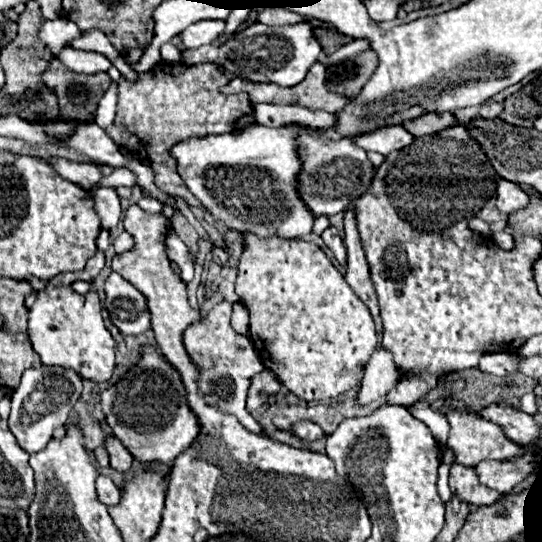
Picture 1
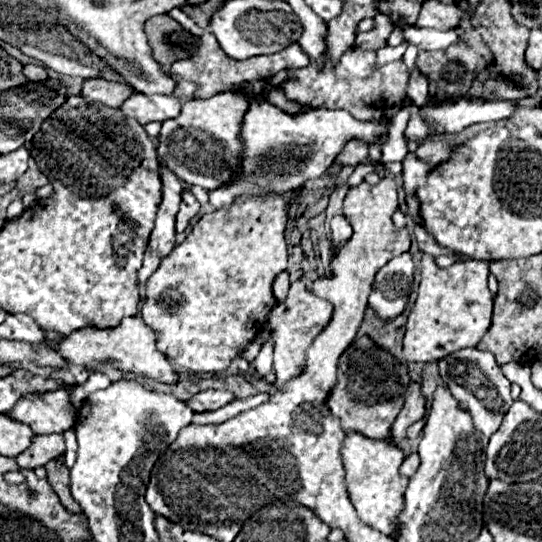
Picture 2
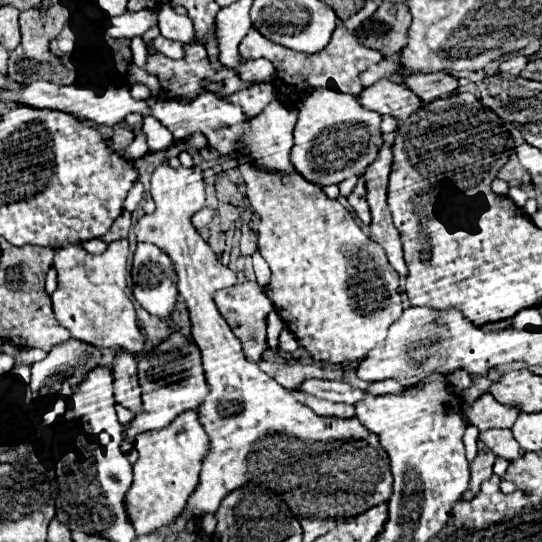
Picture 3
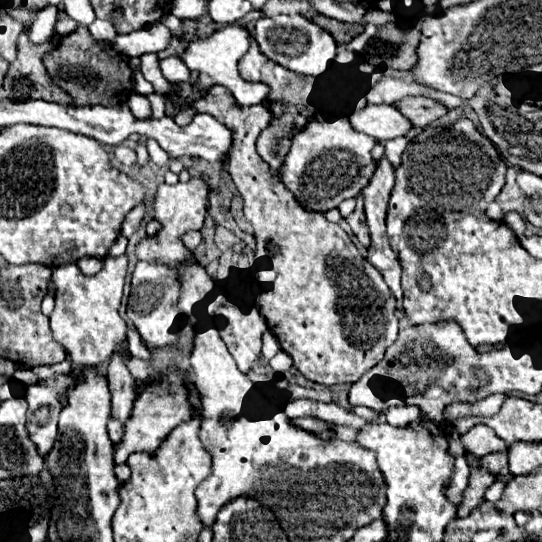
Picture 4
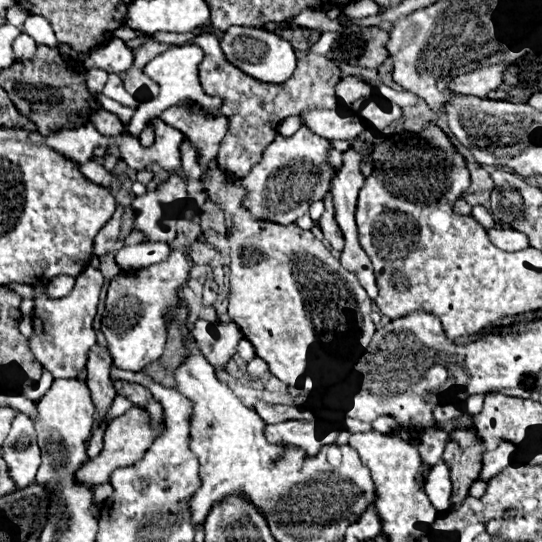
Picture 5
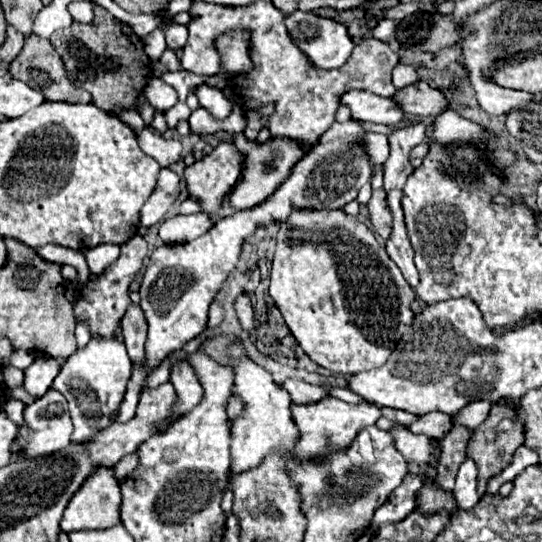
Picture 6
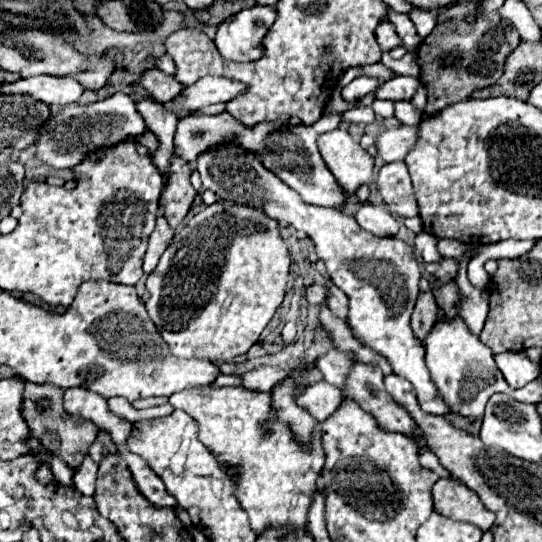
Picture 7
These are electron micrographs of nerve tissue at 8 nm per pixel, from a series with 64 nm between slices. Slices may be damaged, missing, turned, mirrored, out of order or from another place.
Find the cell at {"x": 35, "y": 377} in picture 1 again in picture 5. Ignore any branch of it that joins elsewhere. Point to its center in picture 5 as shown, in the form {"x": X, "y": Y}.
{"x": 20, "y": 449}

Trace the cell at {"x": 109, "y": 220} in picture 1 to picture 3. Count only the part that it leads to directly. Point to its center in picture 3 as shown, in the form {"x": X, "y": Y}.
{"x": 140, "y": 146}

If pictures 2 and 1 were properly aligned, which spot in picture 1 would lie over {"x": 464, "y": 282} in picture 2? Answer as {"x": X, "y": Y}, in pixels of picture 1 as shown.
{"x": 55, "y": 304}

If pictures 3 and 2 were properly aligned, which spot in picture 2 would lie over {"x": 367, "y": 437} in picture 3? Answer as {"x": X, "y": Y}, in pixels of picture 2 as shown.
{"x": 174, "y": 445}

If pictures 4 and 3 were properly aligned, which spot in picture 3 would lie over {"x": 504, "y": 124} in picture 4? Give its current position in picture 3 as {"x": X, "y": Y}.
{"x": 503, "y": 99}

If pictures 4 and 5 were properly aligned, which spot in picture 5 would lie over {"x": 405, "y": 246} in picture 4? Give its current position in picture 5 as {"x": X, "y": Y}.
{"x": 378, "y": 247}

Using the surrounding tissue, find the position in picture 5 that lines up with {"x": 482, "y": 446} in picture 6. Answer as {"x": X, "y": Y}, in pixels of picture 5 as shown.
{"x": 450, "y": 452}

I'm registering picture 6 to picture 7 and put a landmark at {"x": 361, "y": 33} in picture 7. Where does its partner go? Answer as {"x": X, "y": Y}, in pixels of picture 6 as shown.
{"x": 203, "y": 41}

